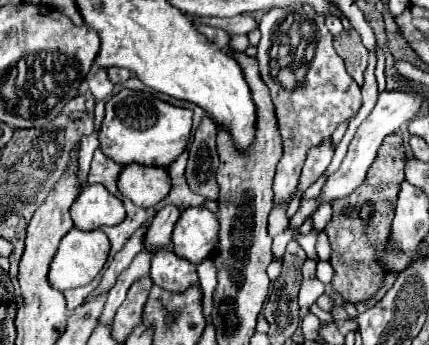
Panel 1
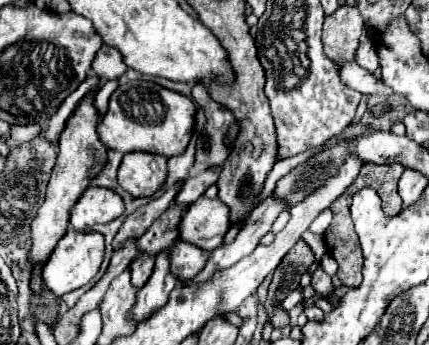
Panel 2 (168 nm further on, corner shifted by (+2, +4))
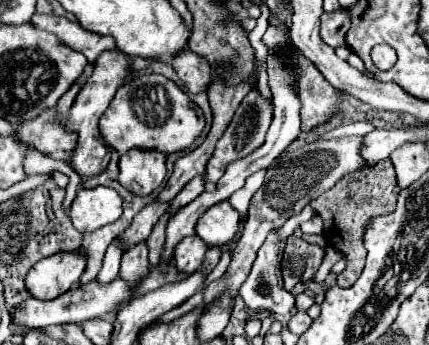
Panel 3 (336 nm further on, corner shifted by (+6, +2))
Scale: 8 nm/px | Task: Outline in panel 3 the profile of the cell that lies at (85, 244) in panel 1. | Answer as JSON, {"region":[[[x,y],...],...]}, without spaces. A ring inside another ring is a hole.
{"region":[[[62,252],[42,258],[26,274],[26,290],[38,300],[58,298],[82,276],[86,258],[80,252]]]}

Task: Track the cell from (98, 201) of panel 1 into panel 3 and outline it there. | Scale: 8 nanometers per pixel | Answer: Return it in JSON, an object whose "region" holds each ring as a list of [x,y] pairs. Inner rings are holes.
{"region":[[[96,186],[96,188],[80,188],[72,206],[70,206],[70,218],[74,222],[74,228],[80,232],[94,232],[106,224],[116,222],[122,216],[122,198],[114,188]]]}

